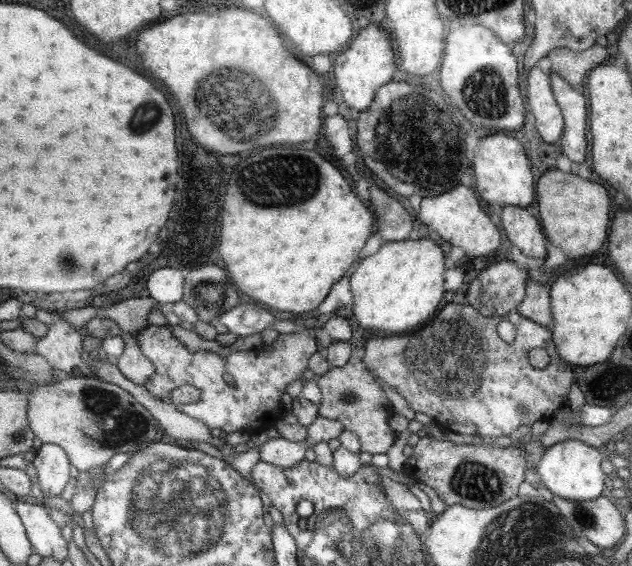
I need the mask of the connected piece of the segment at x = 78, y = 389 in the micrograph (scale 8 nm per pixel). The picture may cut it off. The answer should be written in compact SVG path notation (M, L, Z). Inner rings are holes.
M61 376L57 383L28 392L28 417L43 444L62 447L79 472L103 467L116 453L145 450L154 444L157 423L151 413L122 386L92 376Z

